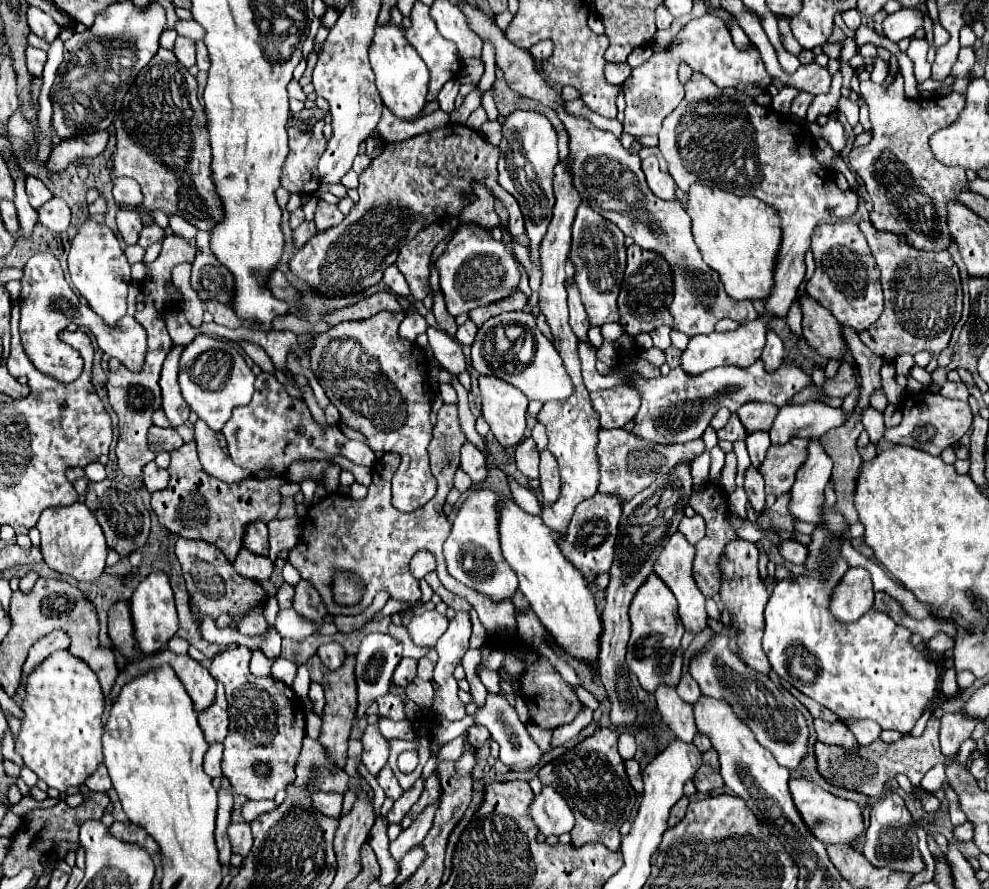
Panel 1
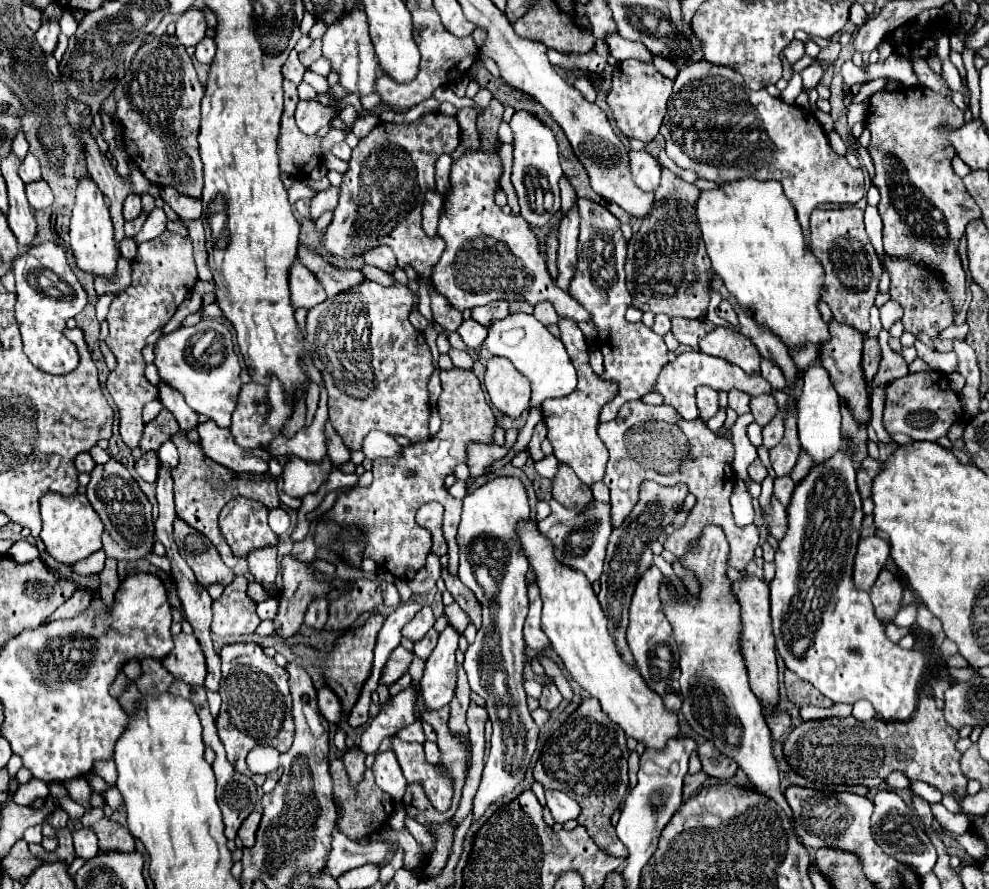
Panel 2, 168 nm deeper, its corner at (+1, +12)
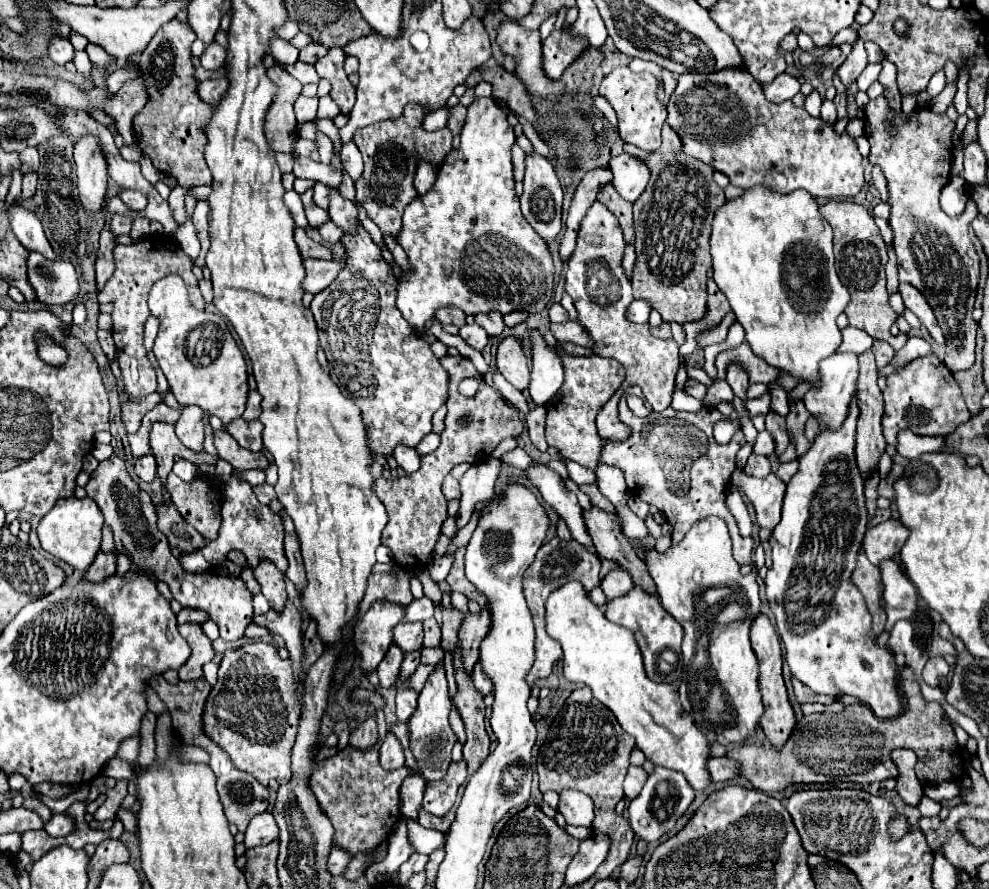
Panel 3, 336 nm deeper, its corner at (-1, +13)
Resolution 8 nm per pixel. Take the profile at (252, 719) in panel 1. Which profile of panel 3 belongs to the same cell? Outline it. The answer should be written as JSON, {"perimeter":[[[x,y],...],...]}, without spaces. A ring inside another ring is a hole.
{"perimeter":[[[254,642],[236,650],[226,650],[218,670],[218,682],[212,688],[204,710],[204,732],[228,752],[238,770],[250,772],[262,786],[274,778],[278,784],[290,780],[290,748],[294,748],[294,736],[298,732],[296,686],[290,670],[290,660],[282,660],[272,644]]]}

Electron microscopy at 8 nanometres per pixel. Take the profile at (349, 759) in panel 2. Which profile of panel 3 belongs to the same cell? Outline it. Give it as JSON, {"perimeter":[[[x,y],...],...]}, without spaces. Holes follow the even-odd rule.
{"perimeter":[[[372,716],[372,718],[368,718],[364,724],[360,724],[356,730],[352,730],[348,746],[366,750],[366,748],[374,746],[376,740],[378,740],[378,734],[376,734],[376,720],[374,720],[374,716]]]}

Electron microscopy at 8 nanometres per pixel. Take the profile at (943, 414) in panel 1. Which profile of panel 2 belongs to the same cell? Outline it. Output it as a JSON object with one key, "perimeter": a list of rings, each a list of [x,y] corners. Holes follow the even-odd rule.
{"perimeter":[[[922,371],[900,377],[886,387],[884,403],[884,429],[894,433],[906,433],[916,441],[936,441],[944,437],[952,423],[962,417],[962,405],[958,395],[950,389],[948,377],[940,371]]]}

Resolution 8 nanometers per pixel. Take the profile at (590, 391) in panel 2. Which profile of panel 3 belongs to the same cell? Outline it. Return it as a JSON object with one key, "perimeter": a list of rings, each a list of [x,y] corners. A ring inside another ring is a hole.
{"perimeter":[[[558,349],[558,353],[566,368],[566,380],[560,392],[554,396],[554,400],[546,404],[546,410],[548,410],[546,442],[548,446],[558,448],[558,452],[564,458],[574,460],[580,466],[594,472],[598,468],[598,462],[600,462],[598,458],[602,452],[602,442],[598,438],[594,418],[600,412],[600,408],[606,404],[606,400],[610,400],[614,392],[622,386],[622,380],[626,378],[626,374],[622,364],[618,364],[616,360],[610,360],[608,364],[606,358],[600,358],[596,354],[591,355],[590,358],[572,358],[572,355],[562,349]]]}

